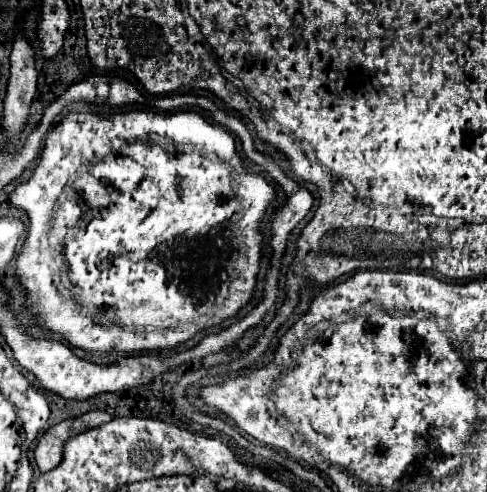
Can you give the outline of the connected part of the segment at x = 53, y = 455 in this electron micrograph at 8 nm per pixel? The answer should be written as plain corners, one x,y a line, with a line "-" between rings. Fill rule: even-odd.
64,420
60,424
48,428
40,436
40,440
34,448
34,460
38,464
40,474
44,474
44,472
48,472
60,464
64,442
74,434
76,434
74,432
74,420

